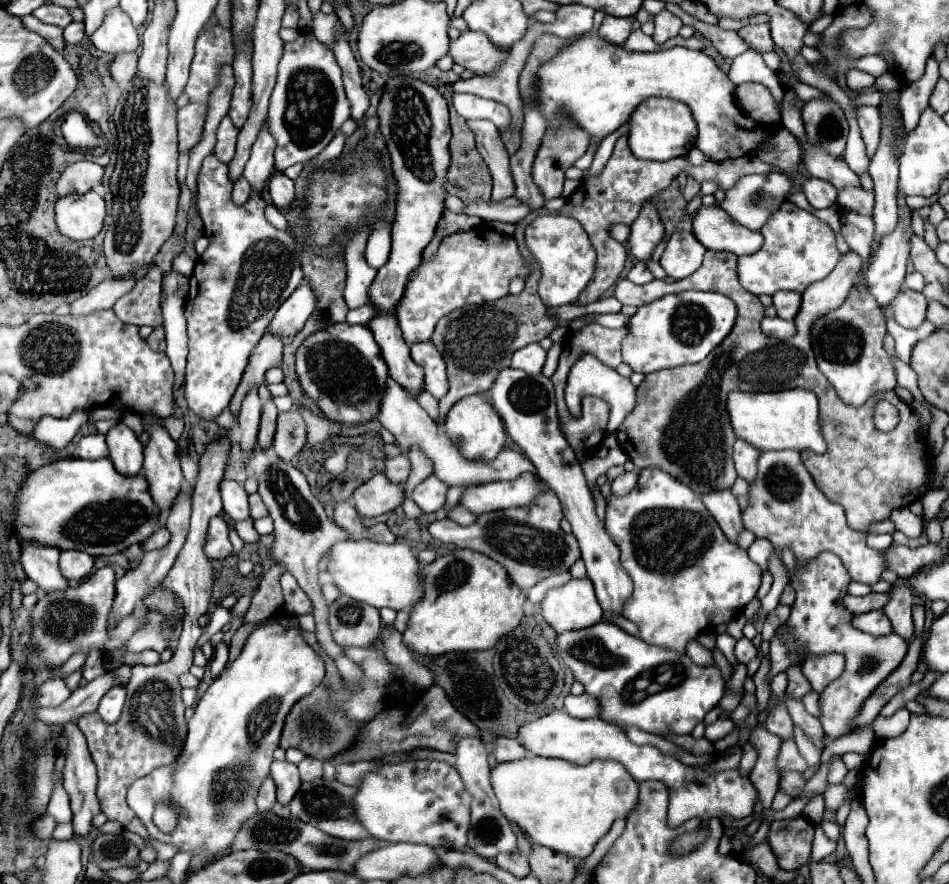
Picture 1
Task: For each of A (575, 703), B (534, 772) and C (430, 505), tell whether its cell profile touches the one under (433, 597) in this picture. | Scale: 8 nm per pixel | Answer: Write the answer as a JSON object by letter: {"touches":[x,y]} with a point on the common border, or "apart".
{"A":"apart","B":"apart","C":"apart"}

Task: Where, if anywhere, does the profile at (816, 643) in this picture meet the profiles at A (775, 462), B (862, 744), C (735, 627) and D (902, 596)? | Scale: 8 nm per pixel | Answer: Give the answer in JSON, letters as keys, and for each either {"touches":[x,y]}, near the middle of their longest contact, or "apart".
{"A":{"touches":[836,556]},"B":{"touches":[845,734]},"C":"apart","D":{"touches":[899,635]}}

